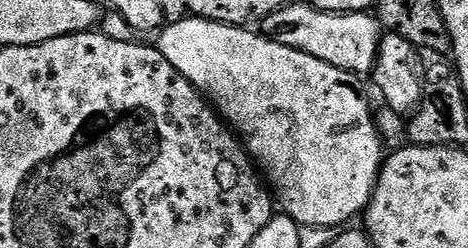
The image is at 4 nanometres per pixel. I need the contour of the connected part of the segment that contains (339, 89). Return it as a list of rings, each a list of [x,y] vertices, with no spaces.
[[[188,17],[164,26],[157,46],[165,61],[169,61],[181,77],[188,79],[200,95],[210,100],[215,110],[230,124],[265,176],[278,202],[279,199],[283,202],[282,210],[286,214],[303,227],[342,228],[350,224],[347,222],[354,215],[362,216],[366,212],[385,160],[383,139],[371,116],[364,80],[325,61],[317,61],[317,57],[275,43],[262,33],[254,35],[251,31],[254,30]]]

